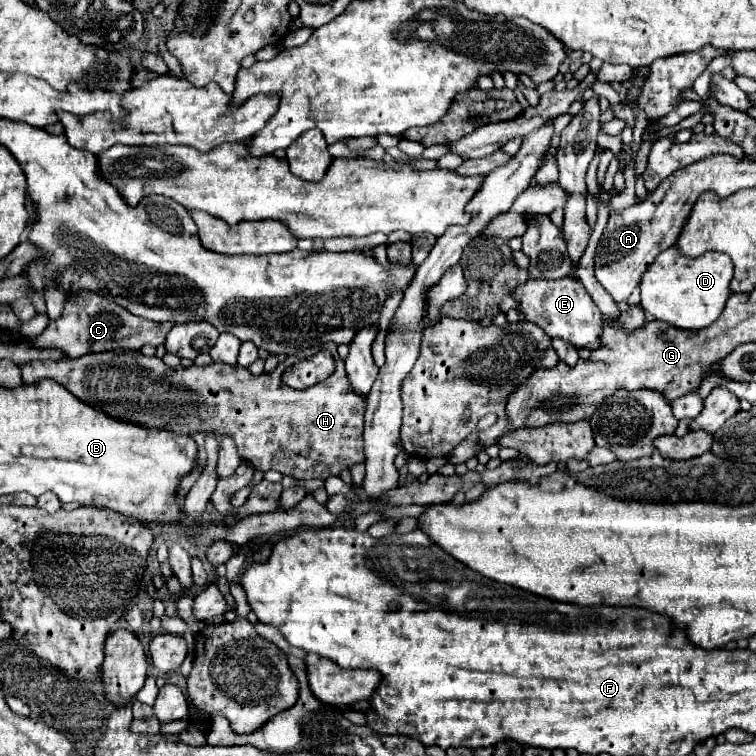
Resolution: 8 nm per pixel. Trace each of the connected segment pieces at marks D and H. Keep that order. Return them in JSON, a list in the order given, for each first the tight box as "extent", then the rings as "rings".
[{"extent":[640,245,732,329],"rings":[[[672,245],[656,257],[656,263],[652,263],[652,267],[644,273],[644,279],[640,281],[642,309],[648,319],[664,321],[678,329],[704,329],[720,317],[726,299],[730,297],[732,273],[732,259],[724,253],[714,251],[692,259],[680,255],[680,249]]]},{"extent":[20,343,364,479],"rings":[[[328,343],[326,349],[332,353],[336,361],[336,371],[324,381],[316,383],[304,391],[296,391],[282,383],[282,373],[288,365],[302,359],[304,353],[288,357],[284,363],[276,367],[272,373],[262,373],[254,377],[246,367],[240,365],[224,365],[212,363],[206,367],[168,367],[158,357],[146,357],[142,353],[130,351],[104,351],[100,355],[84,355],[80,359],[62,357],[58,361],[32,361],[20,365],[22,379],[26,385],[38,385],[42,379],[52,379],[66,387],[72,395],[76,395],[86,405],[106,413],[112,419],[142,425],[146,429],[166,429],[176,435],[194,435],[198,431],[214,433],[218,441],[222,437],[232,437],[242,461],[250,463],[258,471],[276,469],[284,475],[296,479],[328,479],[330,475],[340,475],[340,471],[350,469],[354,463],[364,461],[364,403],[354,391],[348,387],[348,377],[344,371],[344,361],[336,353],[336,345]]]}]

